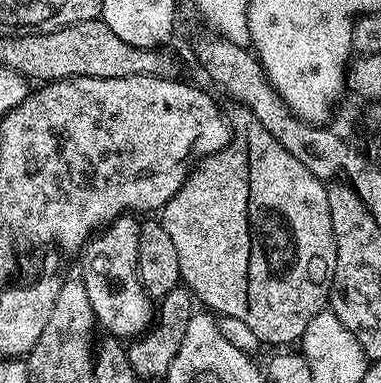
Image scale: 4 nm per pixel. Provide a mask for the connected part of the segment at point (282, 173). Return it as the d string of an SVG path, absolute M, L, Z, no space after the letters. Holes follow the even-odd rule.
M237 104L231 105L231 107L230 114L228 110L228 121L232 127L232 141L230 145L226 146L218 154L211 154L203 157L201 159L203 162L200 163L195 170L193 167L193 169L189 171L186 183L176 192L176 196L172 196L172 200L168 200L166 205L162 207L160 211L160 221L164 228L164 232L168 232L172 244L176 247L176 260L180 260L182 282L190 289L190 292L194 295L195 299L197 299L201 305L203 302L203 304L206 305L203 307L209 308L215 315L236 317L237 319L244 321L245 324L248 324L252 332L256 334L262 344L268 344L268 342L271 342L272 345L278 346L274 348L282 348L285 347L282 346L285 342L297 343L299 339L301 339L303 332L308 328L308 320L312 320L312 316L316 316L322 310L327 309L330 301L330 281L334 278L334 269L336 268L336 244L334 243L334 233L332 232L332 212L328 212L328 186L323 179L312 176L312 172L308 172L308 168L304 168L304 164L300 164L300 160L296 160L296 156L292 156L292 152L288 152L288 148L284 148L284 144L277 142L272 134L264 128L264 124L260 124L260 120L256 120L256 116L252 111L247 110L245 106L239 106ZM241 194L243 194L246 199L244 199L239 206L234 206L234 198L240 197Z

